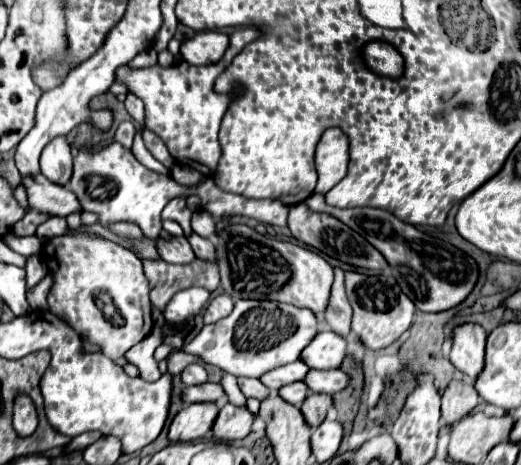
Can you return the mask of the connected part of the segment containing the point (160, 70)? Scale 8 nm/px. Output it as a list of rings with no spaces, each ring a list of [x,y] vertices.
[[[246,27],[246,29],[240,29],[240,31],[234,31],[230,35],[230,43],[228,43],[228,49],[224,53],[224,57],[218,61],[218,63],[212,63],[212,65],[202,65],[202,67],[194,67],[194,65],[186,65],[186,61],[180,61],[180,63],[174,63],[170,67],[160,67],[160,65],[152,65],[152,67],[146,67],[146,69],[134,69],[130,71],[128,67],[120,67],[118,69],[118,81],[126,83],[130,87],[130,93],[138,95],[144,105],[146,105],[146,129],[154,131],[156,135],[160,135],[160,139],[166,143],[170,155],[174,157],[176,163],[182,163],[182,165],[188,165],[196,171],[200,171],[202,175],[206,177],[212,177],[214,175],[214,169],[220,161],[220,143],[218,143],[218,129],[220,129],[220,121],[222,117],[226,115],[228,107],[230,107],[230,99],[224,97],[224,95],[218,95],[212,91],[212,85],[214,85],[214,79],[220,75],[220,71],[226,69],[226,65],[254,39],[258,37],[258,31],[252,29],[252,27]]]

